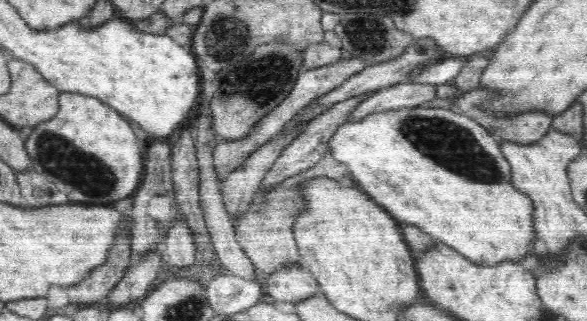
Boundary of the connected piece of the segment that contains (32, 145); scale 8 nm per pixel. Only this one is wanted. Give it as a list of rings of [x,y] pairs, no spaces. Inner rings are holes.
[[[61,92],[59,109],[49,121],[33,126],[25,149],[32,161],[31,169],[54,183],[70,202],[84,202],[88,206],[104,206],[126,197],[132,197],[142,180],[147,138],[139,133],[127,117],[115,111],[108,103],[85,94]]]

